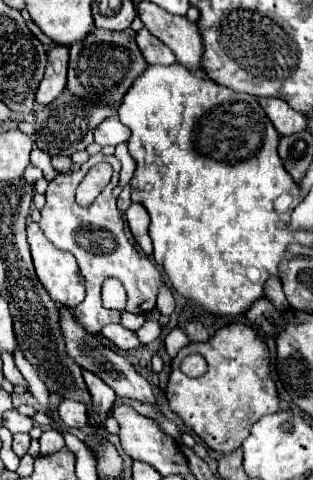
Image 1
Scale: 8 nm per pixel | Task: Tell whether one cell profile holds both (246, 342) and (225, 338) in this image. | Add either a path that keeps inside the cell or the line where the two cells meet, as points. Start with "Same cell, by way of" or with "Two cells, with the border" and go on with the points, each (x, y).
Same cell, by way of (236, 341)

